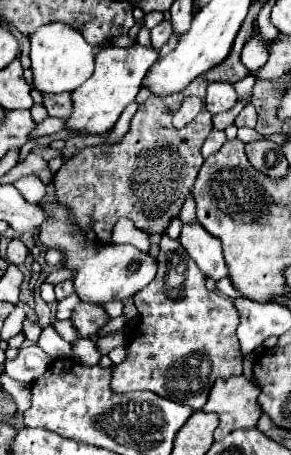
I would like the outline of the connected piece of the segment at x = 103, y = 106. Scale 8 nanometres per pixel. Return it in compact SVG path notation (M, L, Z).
M107 47L101 49L95 57L95 73L71 93L73 113L65 121L65 129L73 131L75 135L103 135L113 129L121 113L129 103L133 103L135 95L141 89L141 81L149 67L157 61L159 51L153 47Z

